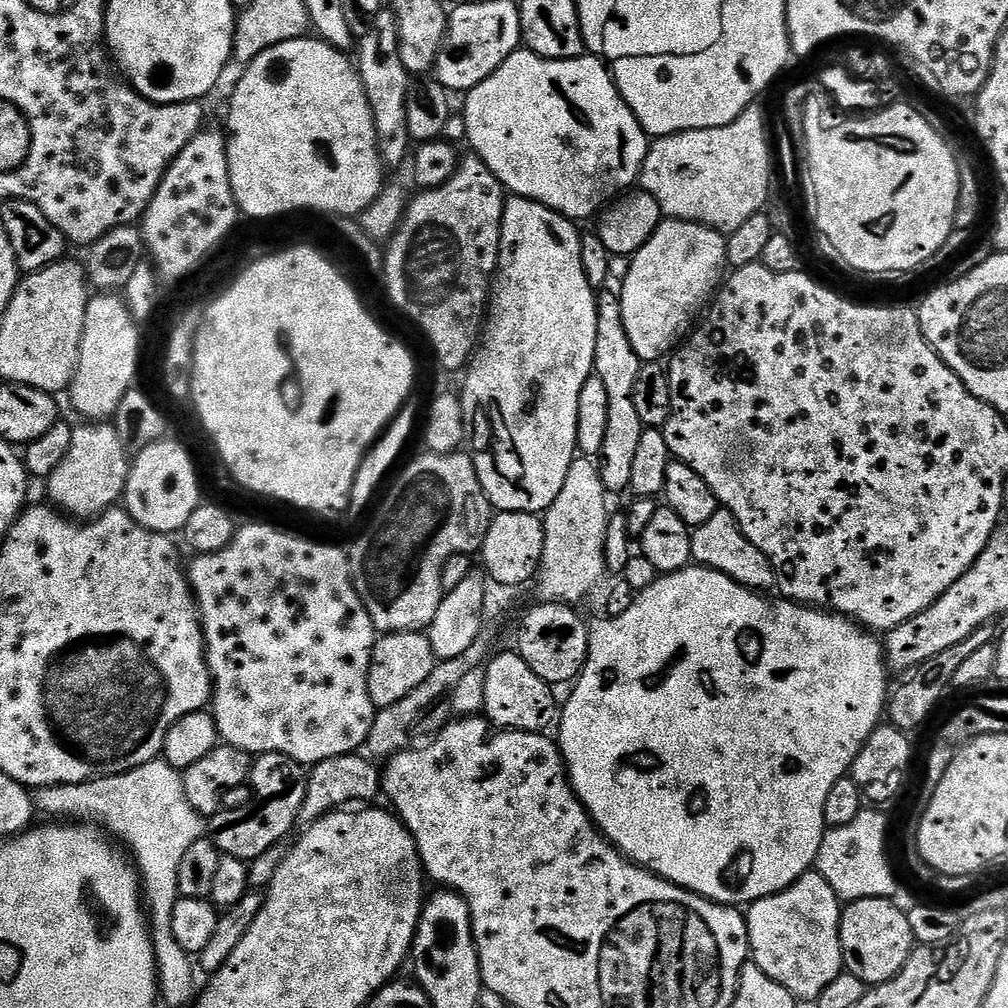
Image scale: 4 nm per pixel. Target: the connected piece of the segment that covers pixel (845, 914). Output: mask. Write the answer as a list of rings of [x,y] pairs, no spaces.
[[[888,898],[853,900],[840,913],[840,945],[844,967],[869,986],[892,980],[911,958],[914,941],[907,911]]]

